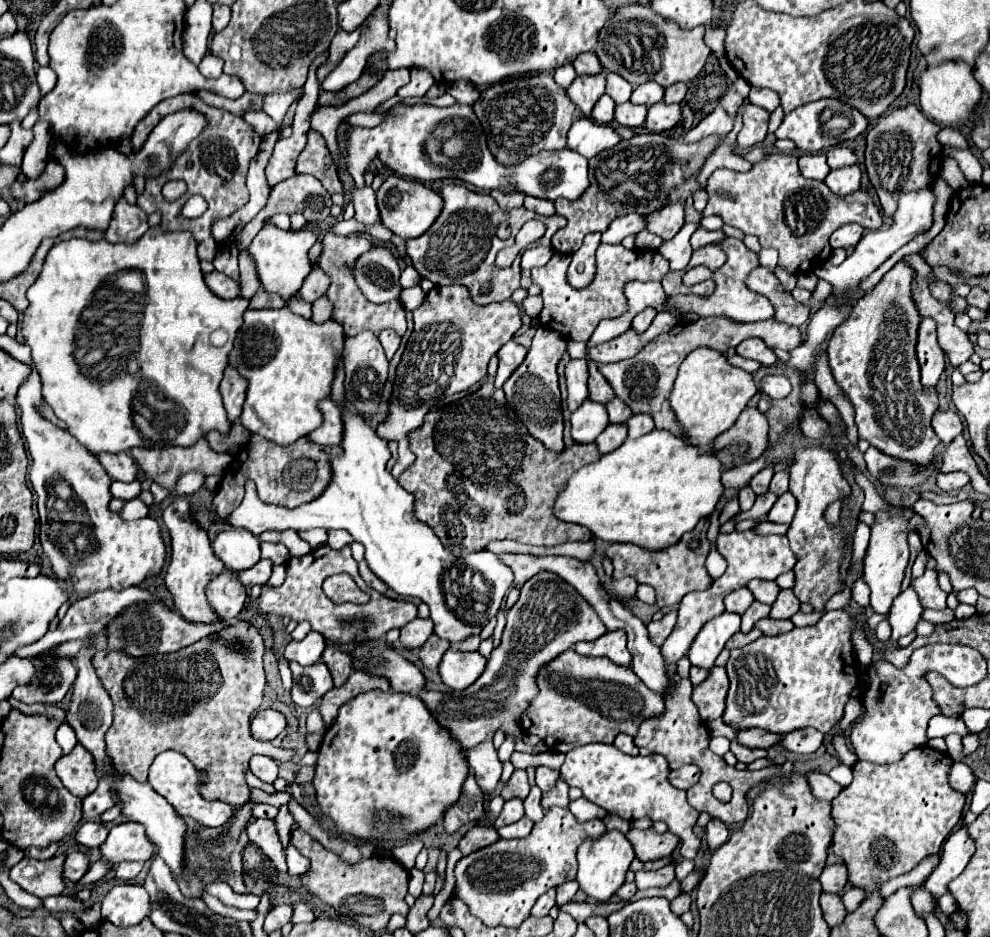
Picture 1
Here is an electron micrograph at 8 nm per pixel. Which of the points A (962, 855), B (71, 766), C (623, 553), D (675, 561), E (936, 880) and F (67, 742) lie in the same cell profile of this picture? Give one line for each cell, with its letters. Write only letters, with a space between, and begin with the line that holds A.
A E
B
C D
F

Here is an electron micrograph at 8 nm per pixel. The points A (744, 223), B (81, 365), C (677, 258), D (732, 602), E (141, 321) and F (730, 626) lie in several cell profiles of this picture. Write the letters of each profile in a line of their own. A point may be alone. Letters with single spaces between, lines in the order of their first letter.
A
B E
C
D
F

